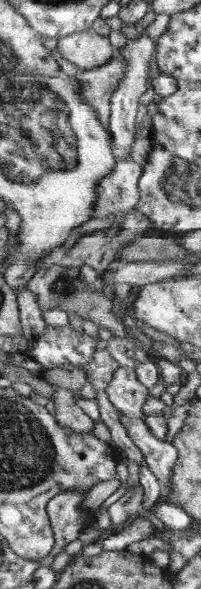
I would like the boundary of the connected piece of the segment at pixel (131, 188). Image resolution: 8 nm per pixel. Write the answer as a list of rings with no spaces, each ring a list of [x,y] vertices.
[[[117,158],[116,169],[98,183],[98,203],[94,219],[114,219],[118,213],[129,213],[141,200],[139,182],[145,165],[134,163],[132,158]]]

